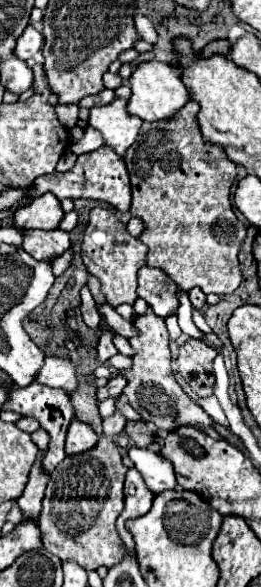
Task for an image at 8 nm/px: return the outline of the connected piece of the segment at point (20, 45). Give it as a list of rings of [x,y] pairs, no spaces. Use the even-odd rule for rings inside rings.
[[[28,25],[26,31],[24,31],[24,35],[22,35],[22,37],[18,39],[18,43],[16,43],[16,55],[18,55],[20,59],[28,61],[30,57],[34,57],[34,55],[42,49],[42,45],[44,45],[42,33],[38,33],[32,25]]]

